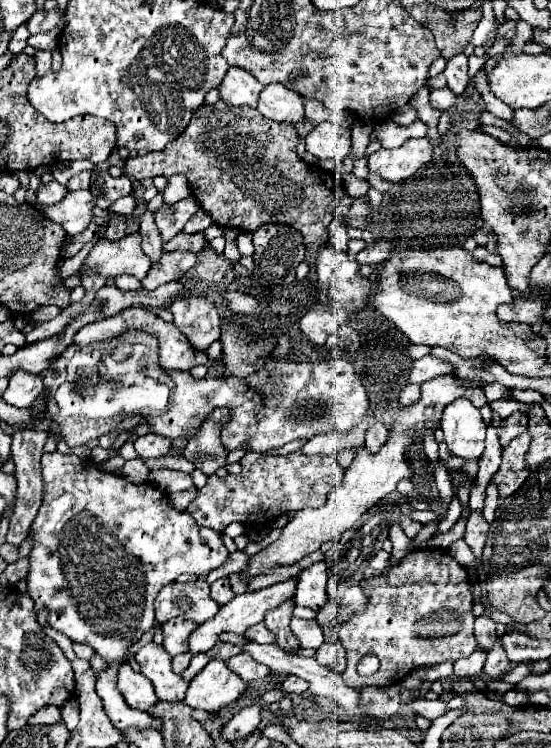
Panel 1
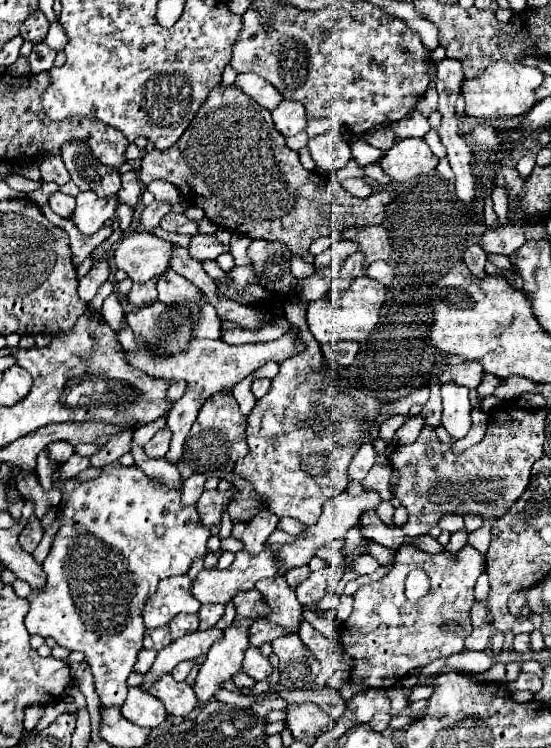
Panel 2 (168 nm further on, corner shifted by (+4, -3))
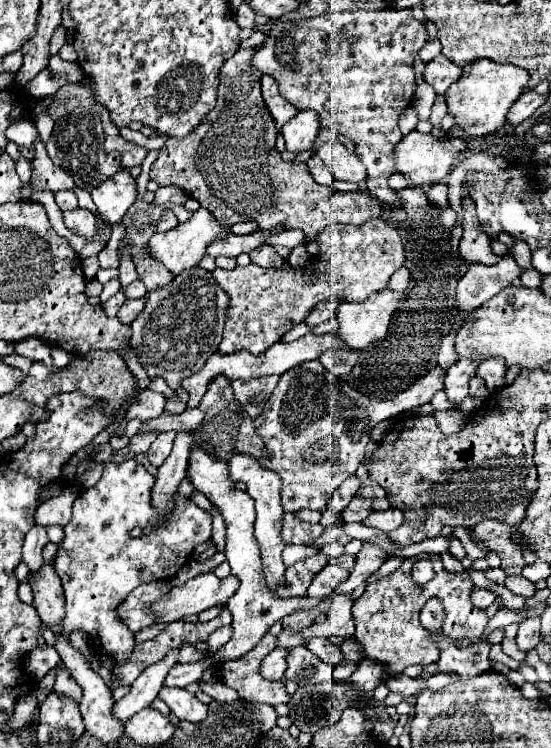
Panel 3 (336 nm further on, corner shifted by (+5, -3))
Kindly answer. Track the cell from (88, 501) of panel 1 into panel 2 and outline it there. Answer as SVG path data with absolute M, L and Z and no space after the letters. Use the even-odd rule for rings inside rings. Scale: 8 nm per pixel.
M113 461L103 467L97 479L85 483L75 479L59 483L57 475L55 471L53 483L63 491L61 529L53 541L51 553L43 561L47 587L27 597L31 609L25 617L25 627L31 635L53 637L61 647L81 651L93 669L101 705L121 707L127 697L127 677L133 671L137 653L143 649L145 625L141 607L145 599L153 595L161 579L179 573L185 575L195 557L207 555L211 531L201 523L197 505L181 505L181 491L161 487L161 483L149 479L137 465L125 467Z

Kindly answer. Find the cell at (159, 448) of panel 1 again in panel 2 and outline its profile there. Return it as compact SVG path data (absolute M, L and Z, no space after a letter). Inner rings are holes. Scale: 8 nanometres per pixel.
M165 427L165 429L161 429L161 431L145 445L145 453L147 453L149 457L153 457L153 459L159 459L159 457L163 457L163 455L167 453L169 441L171 441L171 431Z

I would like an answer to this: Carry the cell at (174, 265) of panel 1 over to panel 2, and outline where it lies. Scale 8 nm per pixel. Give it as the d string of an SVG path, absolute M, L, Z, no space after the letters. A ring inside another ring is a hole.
M153 277L153 279L151 279L149 283L145 283L145 285L135 283L135 285L133 285L133 289L131 289L131 291L129 291L129 295L127 295L127 301L129 301L131 305L135 305L135 307L145 307L145 305L155 303L155 301L157 301L155 279L157 279L157 277Z

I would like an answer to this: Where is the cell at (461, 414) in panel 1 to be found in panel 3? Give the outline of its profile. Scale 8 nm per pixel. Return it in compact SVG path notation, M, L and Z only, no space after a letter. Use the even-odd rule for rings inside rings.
M460 357L448 371L444 377L444 393L448 395L448 401L454 407L460 407L460 403L468 397L468 379L474 375L478 361L482 361L484 357L476 357L476 359L464 359Z

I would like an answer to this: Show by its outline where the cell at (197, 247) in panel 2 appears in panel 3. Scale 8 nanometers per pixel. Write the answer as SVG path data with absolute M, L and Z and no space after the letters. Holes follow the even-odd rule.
M256 231L252 235L242 235L242 237L234 235L234 233L228 233L224 239L218 239L216 243L208 245L206 253L212 255L212 257L218 257L218 255L238 257L240 253L250 253L252 249L256 249L258 245L262 245L268 235L270 233L264 233L264 231Z

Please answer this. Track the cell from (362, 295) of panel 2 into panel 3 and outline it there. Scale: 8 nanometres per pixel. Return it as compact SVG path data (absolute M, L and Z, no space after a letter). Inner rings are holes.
M378 291L362 303L340 303L338 319L338 337L352 349L364 349L370 343L386 337L388 325L398 311L398 301L402 293L398 291Z

